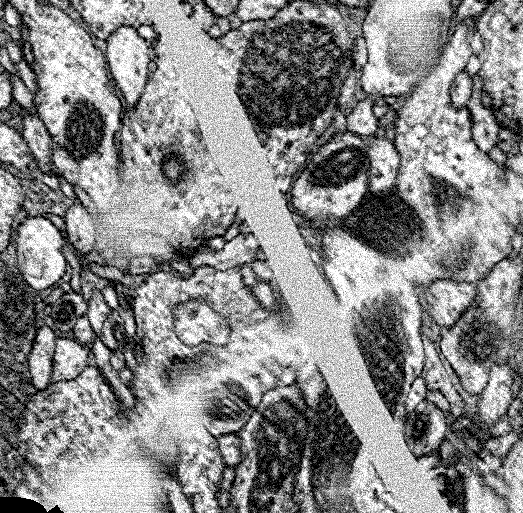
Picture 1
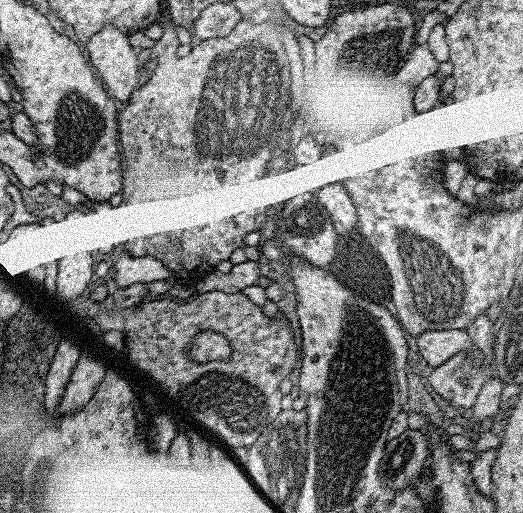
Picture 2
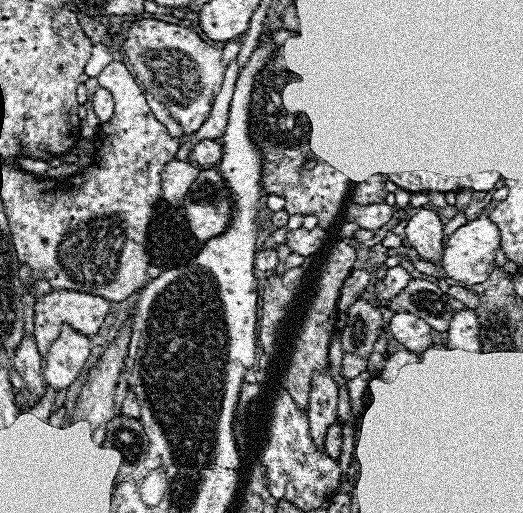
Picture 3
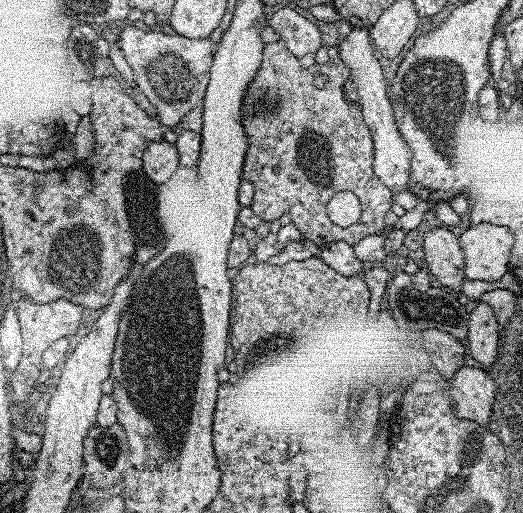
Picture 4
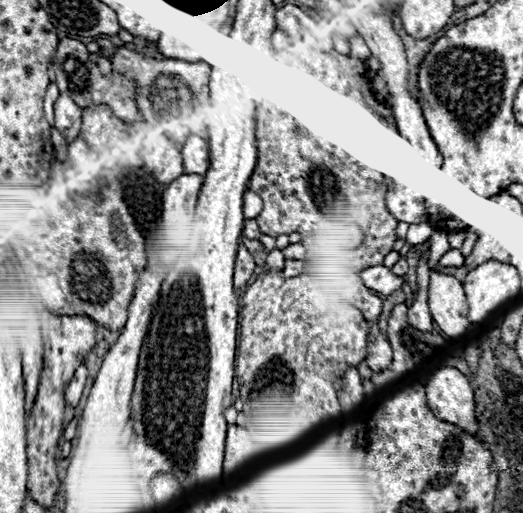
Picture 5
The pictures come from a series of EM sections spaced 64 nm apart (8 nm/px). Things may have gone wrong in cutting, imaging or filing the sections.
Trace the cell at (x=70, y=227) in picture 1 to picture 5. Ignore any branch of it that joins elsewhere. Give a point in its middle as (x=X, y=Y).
(x=448, y=304)

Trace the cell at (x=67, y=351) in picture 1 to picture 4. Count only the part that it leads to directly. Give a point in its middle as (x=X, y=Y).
(x=473, y=392)

